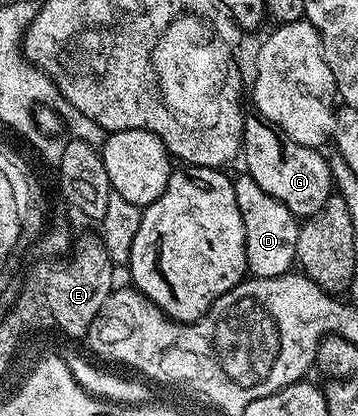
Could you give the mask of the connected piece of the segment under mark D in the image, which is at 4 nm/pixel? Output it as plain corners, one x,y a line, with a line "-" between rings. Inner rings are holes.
237,175
234,183
238,210
242,214
248,272
258,280
285,276
286,273
293,271
296,264
301,221
293,212
286,210
286,206
282,206
278,198
266,194
266,190
262,190
262,186
258,186
258,182
254,182
252,176

